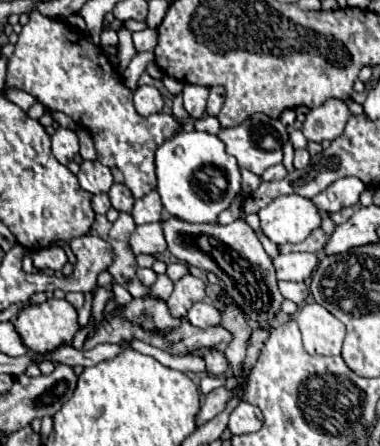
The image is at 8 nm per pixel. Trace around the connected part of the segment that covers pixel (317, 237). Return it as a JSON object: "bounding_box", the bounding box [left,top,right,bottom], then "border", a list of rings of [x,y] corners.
{"bounding_box":[279,227,327,253],"border":[[[319,227],[319,229],[315,229],[305,241],[301,241],[301,243],[295,243],[295,245],[283,245],[283,247],[279,247],[281,249],[281,253],[291,253],[291,251],[309,251],[309,253],[317,253],[319,249],[323,249],[325,247],[325,243],[327,243],[327,235],[323,233],[323,229]]]}

